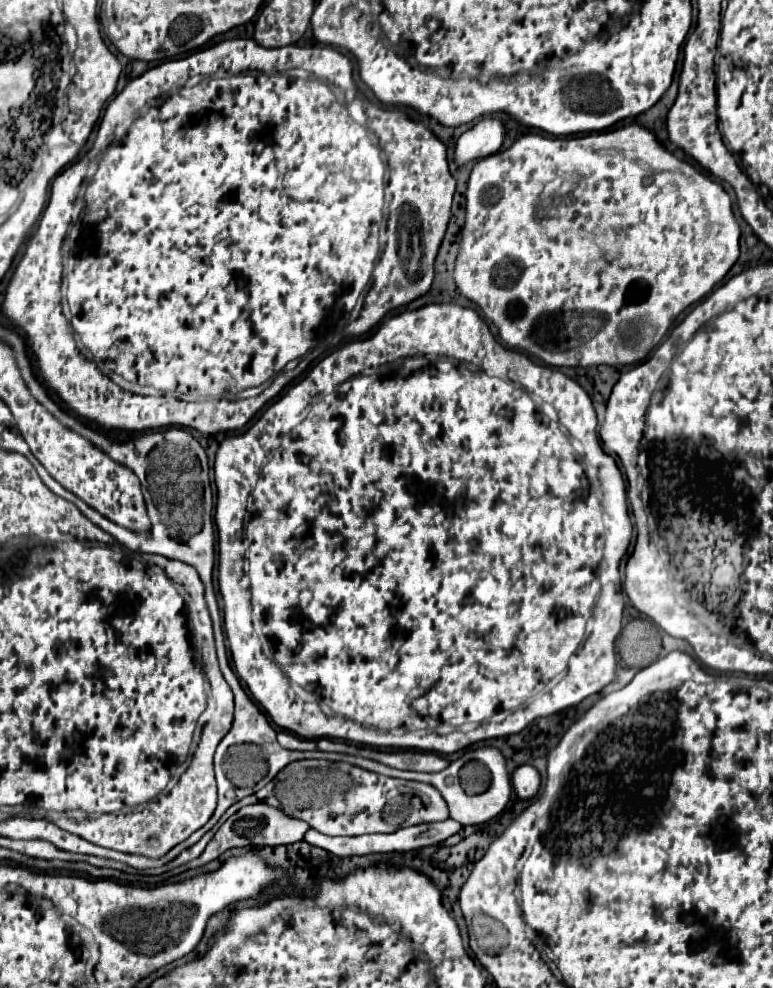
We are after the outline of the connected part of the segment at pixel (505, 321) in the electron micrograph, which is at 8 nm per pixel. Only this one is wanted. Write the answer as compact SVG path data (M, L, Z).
M640 124L620 126L616 130L594 132L570 138L550 138L540 134L520 136L508 150L478 160L472 168L466 190L466 224L454 266L454 282L458 290L476 302L484 316L498 326L500 338L516 350L524 350L550 366L628 366L646 359L670 330L672 322L690 304L698 302L724 280L740 256L740 226L732 212L730 194L716 180L708 178L688 160L678 158L662 146L652 130Z

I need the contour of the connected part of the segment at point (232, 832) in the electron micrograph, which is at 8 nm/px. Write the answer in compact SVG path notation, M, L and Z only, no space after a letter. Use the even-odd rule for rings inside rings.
M252 804L252 806L244 806L242 810L238 810L232 818L228 818L222 828L216 832L216 836L210 840L210 844L206 846L204 854L198 856L196 860L192 860L188 864L188 868L198 868L204 866L212 860L216 860L220 854L224 854L230 848L262 848L262 846L286 846L286 844L294 844L300 842L304 838L304 834L308 832L308 824L304 820L296 820L286 816L282 810L274 810L268 804Z

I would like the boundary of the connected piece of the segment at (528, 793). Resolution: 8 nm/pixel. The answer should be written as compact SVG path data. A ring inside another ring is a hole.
M518 766L512 774L512 786L516 788L516 794L520 800L530 800L532 796L536 796L538 788L540 788L540 774L534 766Z

